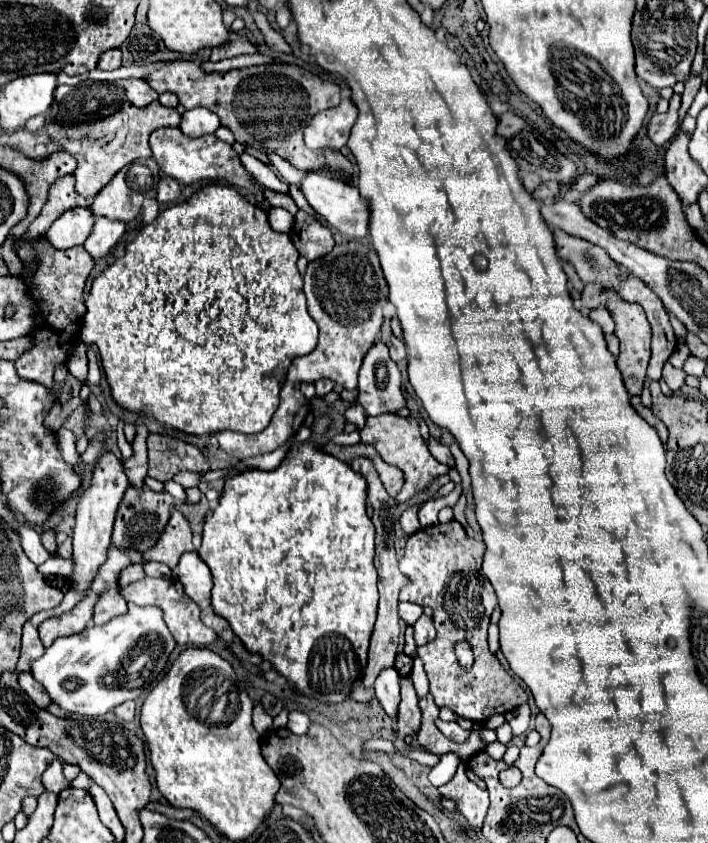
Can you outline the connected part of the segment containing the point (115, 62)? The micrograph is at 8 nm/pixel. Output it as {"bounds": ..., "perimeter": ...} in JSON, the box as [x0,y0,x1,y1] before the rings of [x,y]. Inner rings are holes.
{"bounds":[97,49,121,71],"perimeter":[[[109,49],[109,51],[105,51],[105,53],[99,57],[97,67],[99,67],[99,69],[105,69],[105,71],[113,71],[113,69],[121,67],[121,51],[119,51],[119,49]]]}

